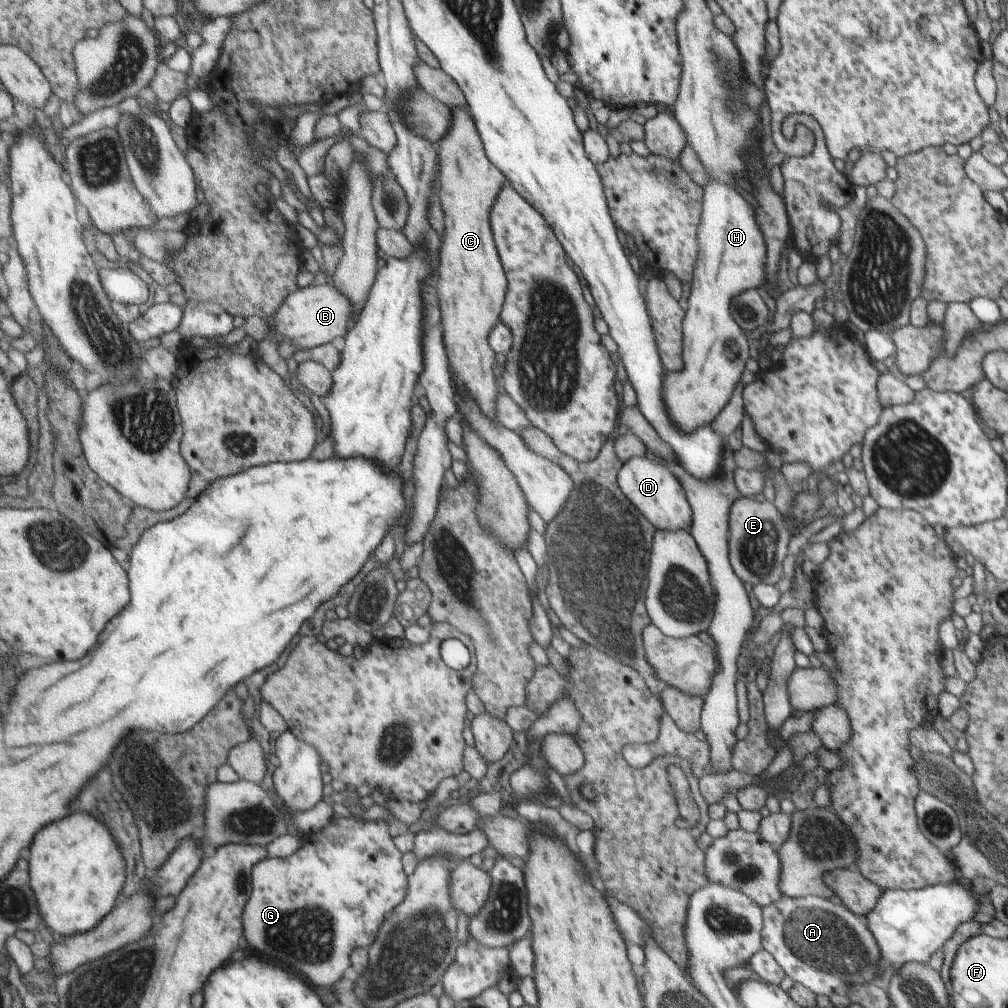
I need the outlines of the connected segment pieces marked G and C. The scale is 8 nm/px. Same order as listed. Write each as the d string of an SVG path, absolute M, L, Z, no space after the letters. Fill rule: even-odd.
M335 818L329 828L327 829L327 834L329 834L329 840L333 840L333 846L329 846L329 850L319 850L319 833L313 833L310 836L303 838L300 848L293 854L285 858L273 858L266 859L265 861L257 864L253 868L251 875L252 878L252 893L250 896L250 901L247 903L247 906L244 910L243 915L243 926L244 926L244 938L247 938L249 946L255 948L257 952L265 954L267 958L271 960L277 960L281 964L289 964L291 968L295 968L297 972L305 974L309 978L311 984L315 986L333 986L335 982L339 982L345 974L345 970L351 966L351 953L353 950L361 947L362 949L367 949L369 944L373 943L373 938L383 922L383 916L387 912L392 912L393 908L397 906L406 896L405 890L405 874L401 870L401 853L397 852L397 848L391 844L391 838L387 836L388 826L385 822L381 820L376 820L377 824L367 824L362 821L354 821L353 819L345 819L345 821L351 821L351 828L343 828L341 824L341 819ZM327 854L329 858L325 860L325 864L321 868L313 868L313 864L307 864L307 862L317 862L317 856L323 856Z
M457 105L450 107L450 126L443 135L443 142L439 142L437 146L437 162L439 162L439 190L437 190L437 198L441 202L441 208L443 208L443 234L440 236L440 246L438 248L438 265L437 265L437 300L439 300L439 308L441 308L441 328L443 328L443 344L448 358L449 370L451 370L451 382L453 382L453 388L455 388L455 394L458 398L458 390L463 389L467 391L478 404L478 407L482 410L484 415L487 415L492 421L497 421L494 416L494 402L497 401L497 386L495 385L495 378L493 376L493 364L495 363L495 352L491 350L489 345L490 330L498 324L498 316L503 304L504 294L506 291L506 278L497 254L497 249L494 245L493 234L490 226L489 216L491 214L492 207L496 201L496 197L502 190L503 182L508 182L502 171L497 170L487 158L486 154L483 154L483 148L481 148L481 136L478 134L478 129L474 125L473 118L469 114L468 108Z

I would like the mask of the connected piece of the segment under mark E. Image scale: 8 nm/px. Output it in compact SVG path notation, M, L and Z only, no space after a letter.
M737 496L728 510L728 561L734 575L745 584L774 585L782 576L783 558L787 554L787 543L790 537L788 530L784 527L782 516L775 509L771 501L758 502L744 496Z

